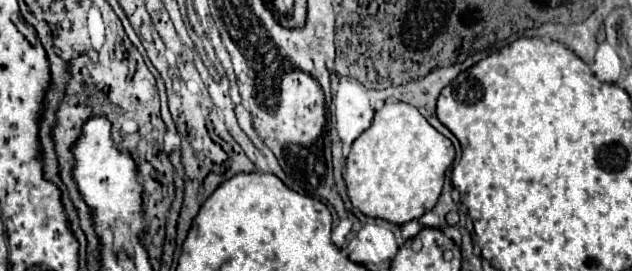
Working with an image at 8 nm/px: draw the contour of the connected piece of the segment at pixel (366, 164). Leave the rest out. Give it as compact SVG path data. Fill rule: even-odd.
M392 102L384 104L374 120L372 126L352 144L348 160L346 160L346 190L352 200L352 206L358 208L362 214L372 218L384 218L392 224L404 224L414 218L420 218L424 212L432 210L444 184L444 174L454 160L454 146L448 138L444 138L436 128L428 124L428 120L406 102Z

